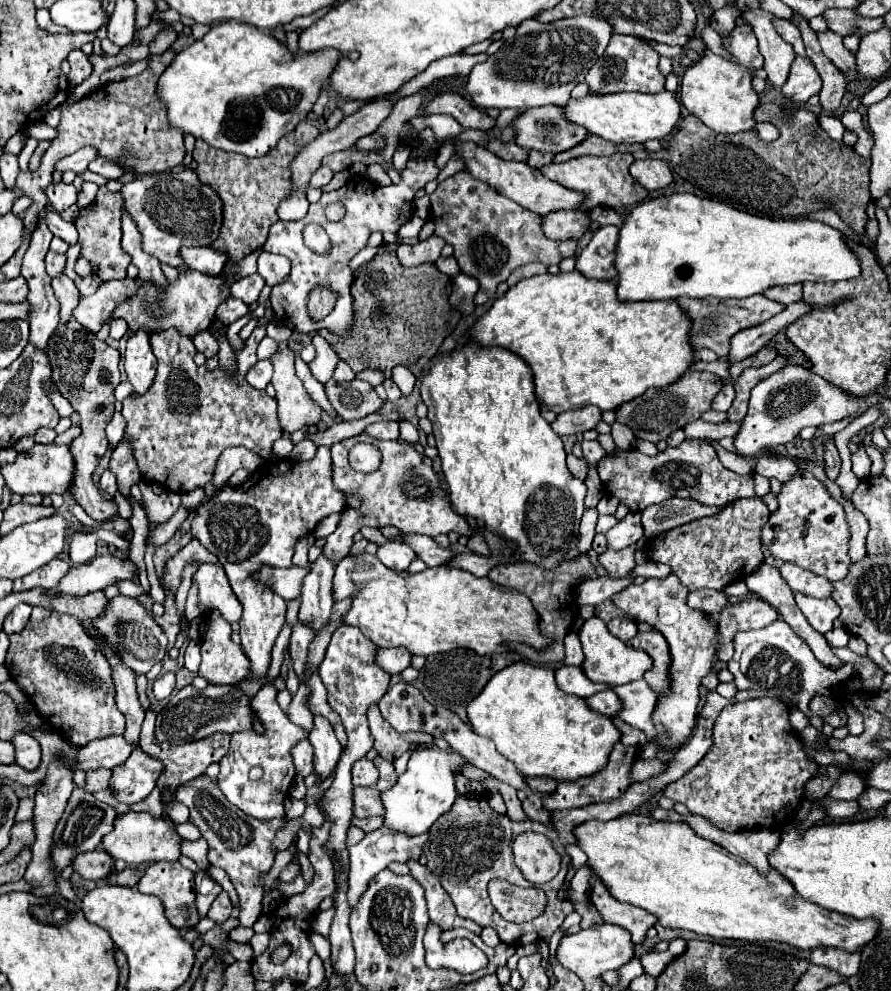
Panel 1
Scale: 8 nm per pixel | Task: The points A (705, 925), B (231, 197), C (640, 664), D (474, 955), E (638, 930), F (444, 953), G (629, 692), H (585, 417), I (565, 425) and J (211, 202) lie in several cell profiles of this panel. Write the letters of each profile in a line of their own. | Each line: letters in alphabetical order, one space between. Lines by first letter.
A
B
C
D F
E
G
H I
J

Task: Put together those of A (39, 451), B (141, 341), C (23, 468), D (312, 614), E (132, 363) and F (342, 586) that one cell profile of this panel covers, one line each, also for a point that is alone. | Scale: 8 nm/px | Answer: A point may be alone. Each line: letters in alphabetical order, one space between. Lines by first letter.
A C
B E
D
F

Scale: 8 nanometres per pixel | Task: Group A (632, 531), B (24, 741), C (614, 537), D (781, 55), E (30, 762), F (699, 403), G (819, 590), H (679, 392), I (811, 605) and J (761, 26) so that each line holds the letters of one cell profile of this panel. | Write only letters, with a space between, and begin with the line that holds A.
A C
B E
D J
F H
G
I

